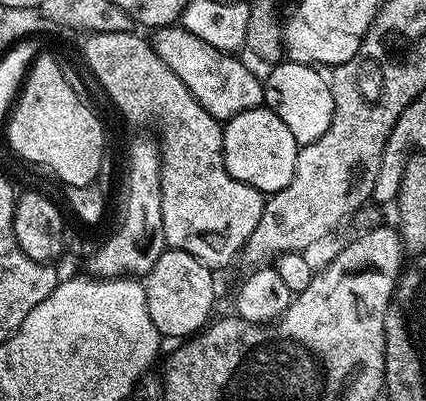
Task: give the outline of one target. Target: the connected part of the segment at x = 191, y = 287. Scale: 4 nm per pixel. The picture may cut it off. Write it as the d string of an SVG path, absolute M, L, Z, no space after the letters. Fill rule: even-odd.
M170 247L153 263L153 267L145 274L145 299L149 303L149 319L153 319L153 327L157 327L160 338L179 337L178 339L190 339L200 332L212 320L211 308L215 305L215 277L216 274L201 264L193 255L189 255L180 249Z

